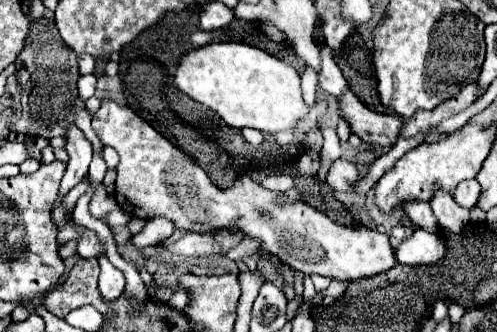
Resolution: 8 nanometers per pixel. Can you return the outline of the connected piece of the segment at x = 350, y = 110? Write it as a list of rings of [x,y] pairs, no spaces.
[[[346,89],[340,97],[336,97],[338,115],[350,125],[350,131],[356,133],[370,145],[392,145],[400,135],[402,121],[396,115],[382,115],[370,111],[354,93]]]

